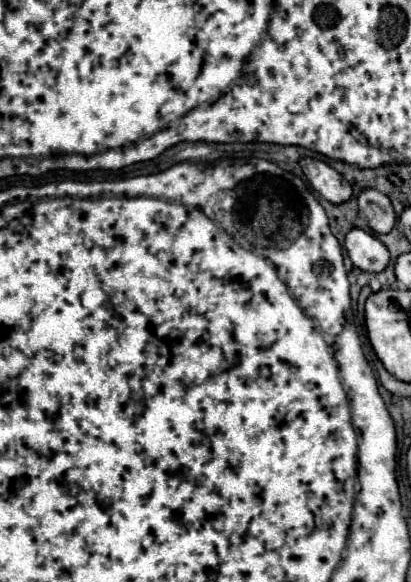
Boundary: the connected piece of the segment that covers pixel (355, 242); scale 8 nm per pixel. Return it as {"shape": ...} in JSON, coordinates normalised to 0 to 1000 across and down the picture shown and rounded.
{"shape":[[[866,390],[842,404],[837,424],[842,424],[856,452],[871,462],[895,466],[895,469],[934,466],[949,448],[949,435],[944,435],[939,421],[915,404],[900,404]]]}

